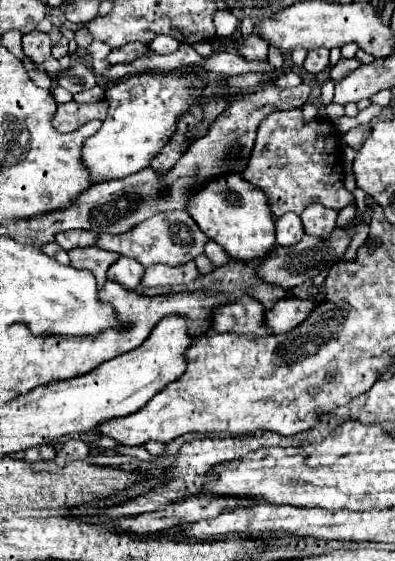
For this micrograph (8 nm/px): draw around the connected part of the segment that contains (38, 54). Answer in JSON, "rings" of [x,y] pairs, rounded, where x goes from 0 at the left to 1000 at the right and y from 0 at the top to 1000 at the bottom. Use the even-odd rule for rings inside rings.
{"rings":[[[78,55],[68,62],[58,62],[58,94],[63,102],[73,102],[78,109],[99,112],[114,109],[119,102],[129,102],[129,73],[119,59],[104,55]]]}

